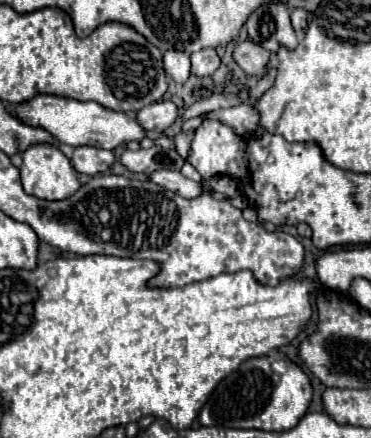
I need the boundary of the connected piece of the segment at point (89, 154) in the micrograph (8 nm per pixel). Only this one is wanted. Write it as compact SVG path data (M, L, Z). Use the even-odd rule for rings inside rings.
M76 147L72 153L72 165L78 173L84 175L98 175L112 167L114 153L98 147Z

